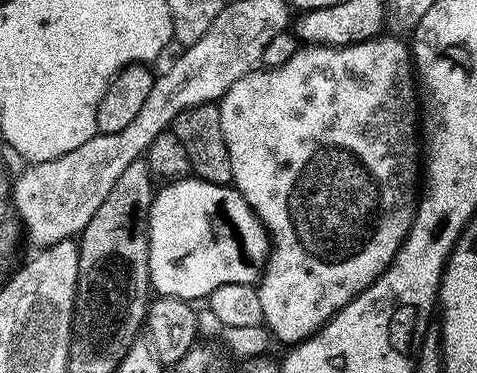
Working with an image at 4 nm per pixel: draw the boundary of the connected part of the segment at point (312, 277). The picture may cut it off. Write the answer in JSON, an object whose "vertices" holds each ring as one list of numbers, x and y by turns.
{"vertices":[[375,37,363,43,347,47,299,46,294,56,279,67,255,69,240,77,223,95,220,109,220,129,228,145,228,157,232,161,232,183,248,201,254,215,266,228,270,236,270,253,257,284,260,306,264,309,263,324,271,336,285,345,293,345,309,339,334,314,368,285,396,257,400,245,405,241,416,210,416,188,420,183,420,95,416,90,416,72,412,62,412,51,398,39]]}

